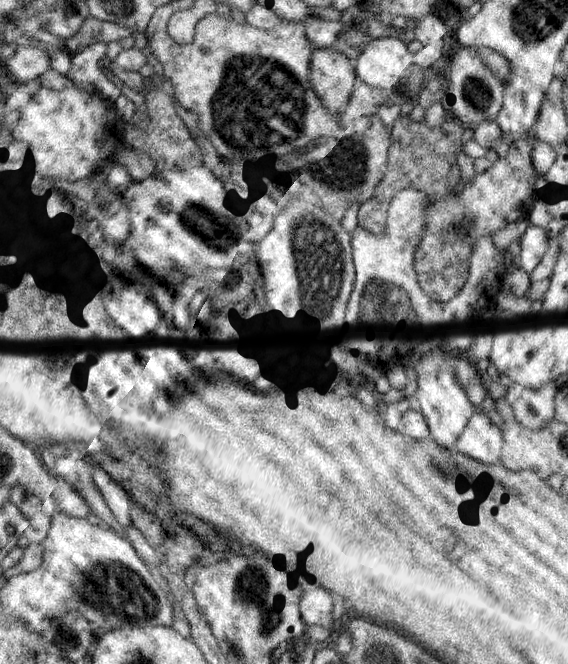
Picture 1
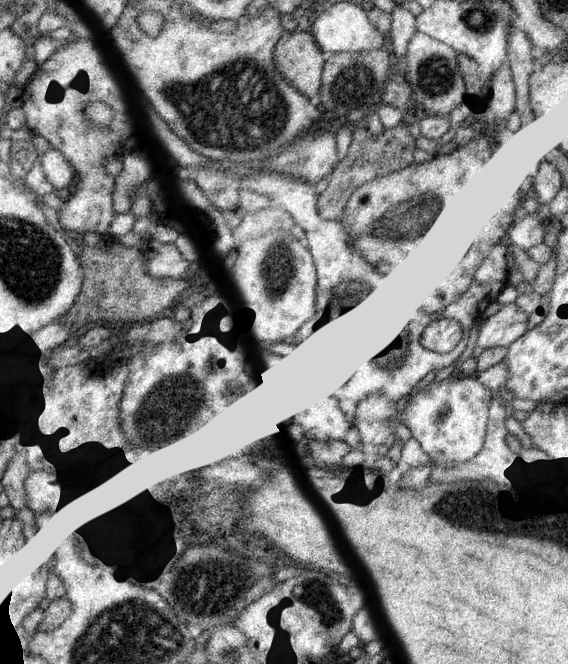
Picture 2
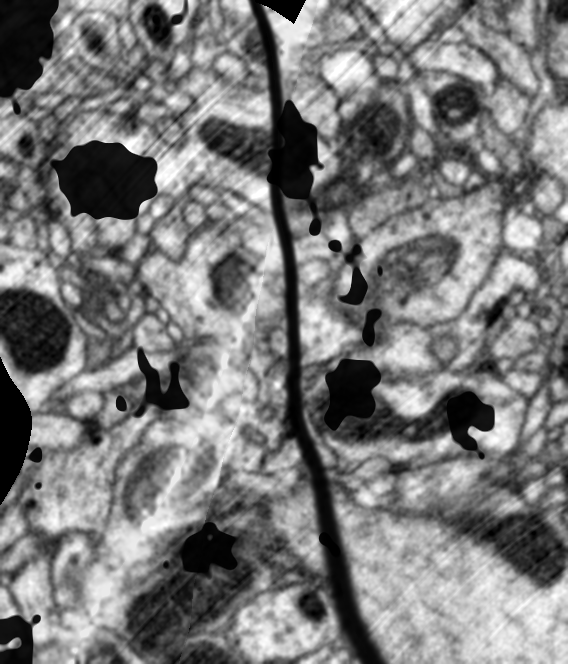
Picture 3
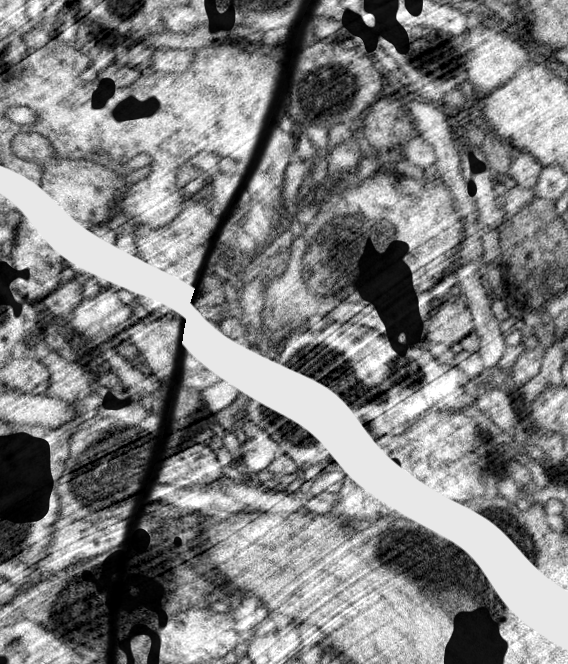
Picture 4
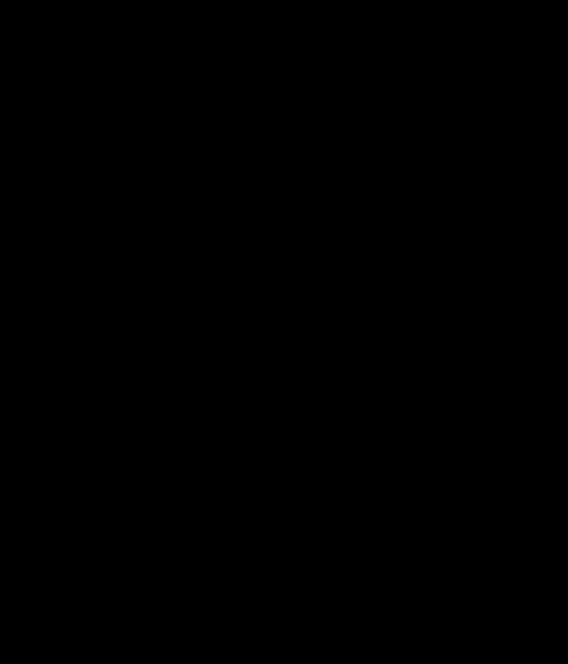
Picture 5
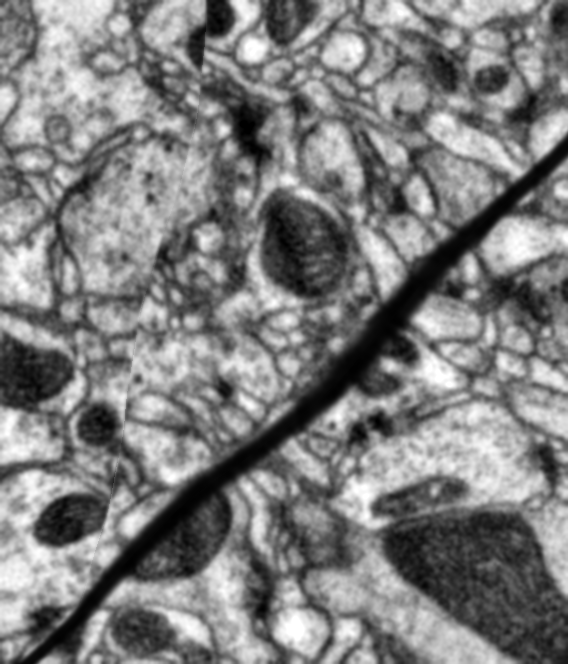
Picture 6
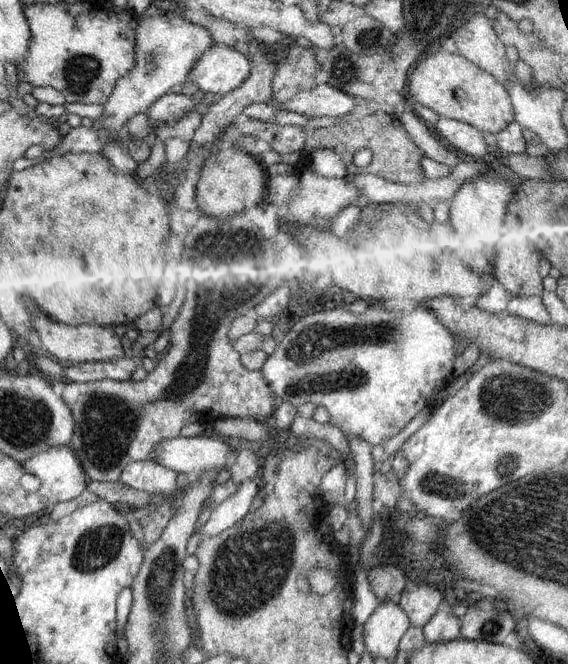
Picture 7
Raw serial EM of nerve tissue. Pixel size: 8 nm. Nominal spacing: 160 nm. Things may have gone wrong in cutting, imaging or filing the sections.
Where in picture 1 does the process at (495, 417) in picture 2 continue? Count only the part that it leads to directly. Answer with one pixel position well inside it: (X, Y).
(483, 440)

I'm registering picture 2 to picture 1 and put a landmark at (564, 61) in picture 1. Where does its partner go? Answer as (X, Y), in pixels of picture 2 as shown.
(522, 54)

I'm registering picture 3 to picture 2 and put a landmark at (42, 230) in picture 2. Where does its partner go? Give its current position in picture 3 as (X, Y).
(43, 297)

